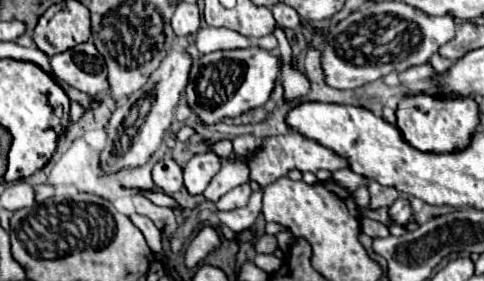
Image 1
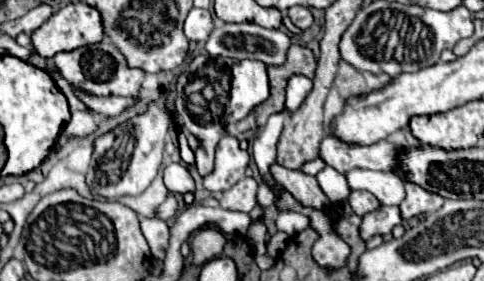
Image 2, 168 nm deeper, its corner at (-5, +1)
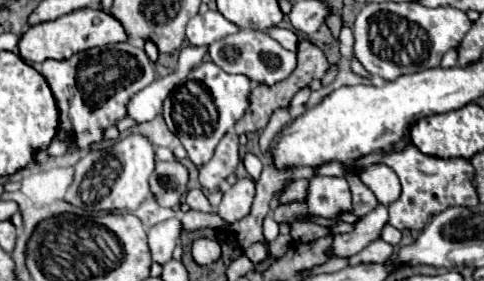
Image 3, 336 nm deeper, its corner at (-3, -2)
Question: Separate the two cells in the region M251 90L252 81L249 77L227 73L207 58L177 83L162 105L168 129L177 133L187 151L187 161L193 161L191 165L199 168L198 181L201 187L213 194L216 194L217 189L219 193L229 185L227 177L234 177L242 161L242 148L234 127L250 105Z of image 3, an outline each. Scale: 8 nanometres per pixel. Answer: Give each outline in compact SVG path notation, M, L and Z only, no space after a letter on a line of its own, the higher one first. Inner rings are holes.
M205 59L200 65L191 69L177 86L167 95L162 105L162 114L168 124L168 129L177 133L184 149L187 151L189 163L198 168L209 163L214 155L215 148L228 131L234 129L237 121L244 116L251 102L252 81L249 77L240 74L231 74L221 69L210 59Z
M234 129L228 131L217 144L211 161L198 169L198 181L201 187L213 194L216 194L217 189L218 193L223 191L223 188L230 183L227 177L229 175L231 178L234 177L235 170L242 161L241 151L239 136Z

